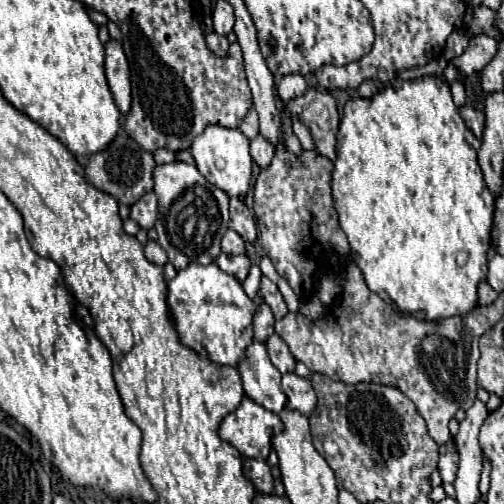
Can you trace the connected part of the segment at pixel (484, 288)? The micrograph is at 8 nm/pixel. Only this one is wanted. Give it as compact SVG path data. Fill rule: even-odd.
M481 282L479 284L479 304L493 304L497 300L497 292L487 284L487 282Z

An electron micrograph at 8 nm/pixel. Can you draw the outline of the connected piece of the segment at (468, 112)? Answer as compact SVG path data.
M461 106L461 108L459 108L459 114L461 114L465 126L467 126L477 138L481 138L481 132L483 132L483 112L481 112L481 110L475 110L475 108L469 108L469 106Z

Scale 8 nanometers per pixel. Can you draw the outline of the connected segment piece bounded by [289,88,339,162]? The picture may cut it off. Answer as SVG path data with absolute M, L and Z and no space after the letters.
M309 88L303 96L289 100L289 110L291 114L297 114L311 130L317 152L335 162L339 132L339 114L335 100L325 92Z

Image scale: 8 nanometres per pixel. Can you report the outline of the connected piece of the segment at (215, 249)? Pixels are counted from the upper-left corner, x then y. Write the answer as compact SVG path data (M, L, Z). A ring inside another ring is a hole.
M171 162L155 166L153 170L155 188L159 200L159 218L155 222L155 230L159 234L157 242L167 252L169 262L175 266L175 270L183 270L187 264L209 264L215 260L215 256L221 254L221 236L227 230L227 218L223 226L221 218L221 198L225 198L225 206L229 206L229 196L207 182L205 176L199 174L199 170L193 164L187 162Z

